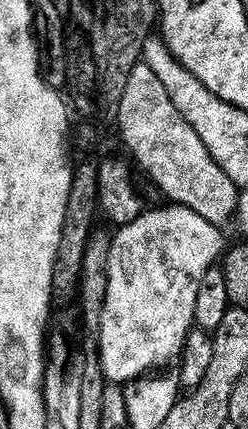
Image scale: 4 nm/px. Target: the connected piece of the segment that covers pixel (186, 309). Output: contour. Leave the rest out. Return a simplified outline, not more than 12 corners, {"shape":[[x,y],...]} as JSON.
{"shape":[[189,208],[145,211],[109,247],[108,382],[184,351],[226,251]]}

